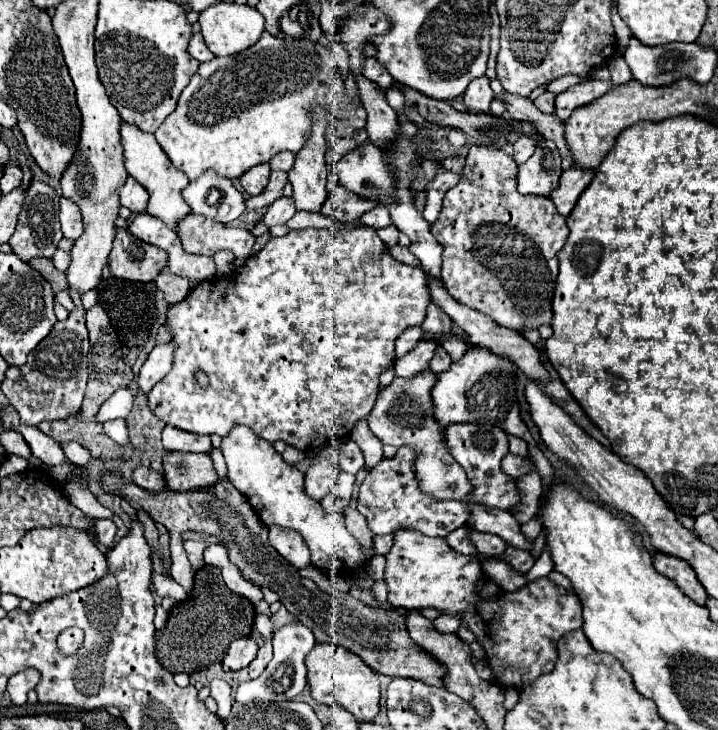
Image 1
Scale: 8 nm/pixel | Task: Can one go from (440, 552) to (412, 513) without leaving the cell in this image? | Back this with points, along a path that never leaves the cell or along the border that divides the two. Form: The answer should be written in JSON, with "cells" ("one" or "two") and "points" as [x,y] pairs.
{"cells":"two","points":[[393,535],[393,533],[397,531],[409,530],[420,532],[420,534],[423,534],[424,536],[445,538]]}

